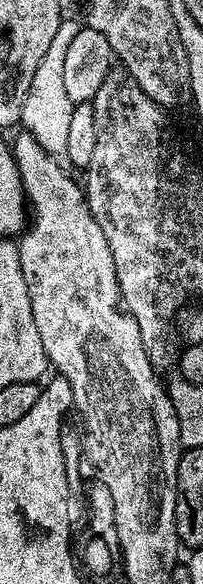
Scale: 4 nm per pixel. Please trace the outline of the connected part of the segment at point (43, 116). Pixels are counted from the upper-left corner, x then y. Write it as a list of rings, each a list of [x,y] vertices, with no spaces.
[[[70,17],[63,18],[60,27],[57,28],[55,38],[52,39],[48,54],[44,55],[40,67],[32,77],[32,86],[29,87],[28,98],[24,101],[21,112],[21,126],[25,132],[32,134],[33,139],[57,161],[60,166],[67,166],[69,124],[72,123],[72,111],[75,104],[68,98],[68,91],[64,86],[65,56],[68,55],[70,44],[78,36],[82,28],[81,22]]]

